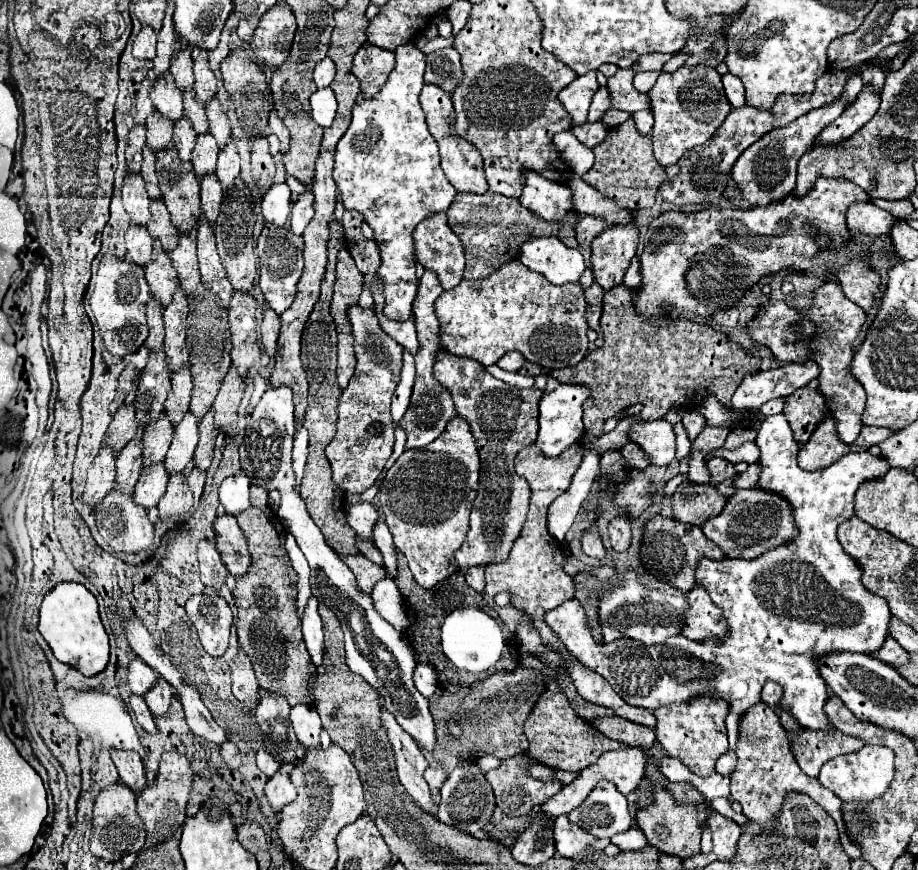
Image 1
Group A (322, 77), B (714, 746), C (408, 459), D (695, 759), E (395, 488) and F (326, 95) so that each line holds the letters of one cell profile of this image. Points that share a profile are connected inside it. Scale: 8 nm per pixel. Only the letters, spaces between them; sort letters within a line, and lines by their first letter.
A
B D
C E
F

